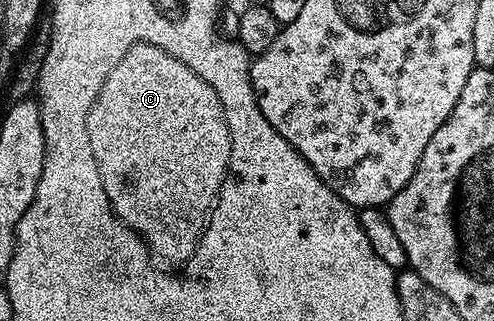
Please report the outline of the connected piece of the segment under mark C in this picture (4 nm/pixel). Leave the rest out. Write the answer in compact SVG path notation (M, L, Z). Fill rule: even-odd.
M138 43L115 65L112 73L108 73L108 77L88 113L86 128L88 129L88 141L92 144L92 157L96 157L100 181L104 185L104 193L108 193L110 207L118 214L122 222L127 223L131 229L142 236L142 242L146 244L155 260L163 259L167 263L165 266L170 269L181 268L193 257L195 249L198 248L198 241L202 238L202 232L206 230L206 221L218 198L218 190L222 188L222 183L228 178L230 134L228 133L228 121L224 121L224 109L220 105L220 97L216 97L214 90L199 75L192 73L192 69L188 69L188 65L184 65L164 49L151 43Z

